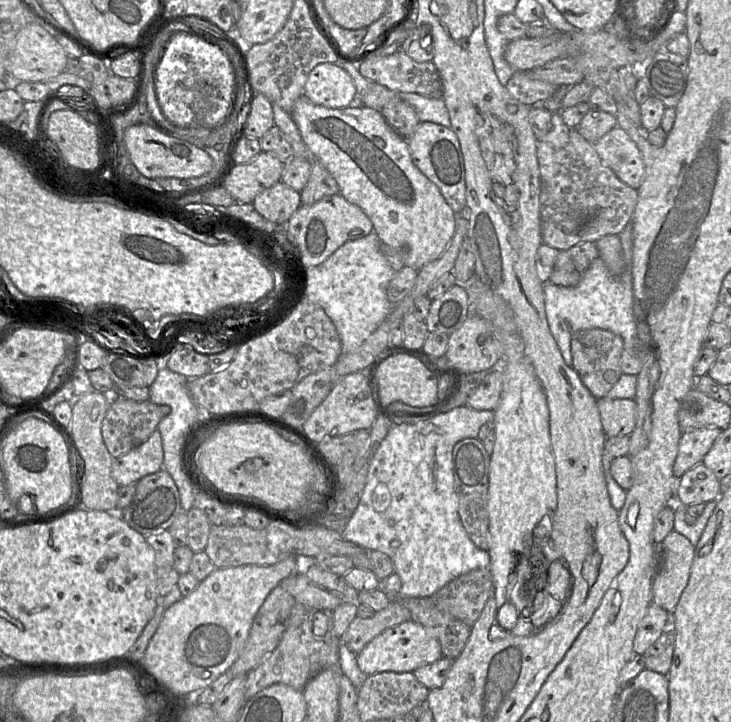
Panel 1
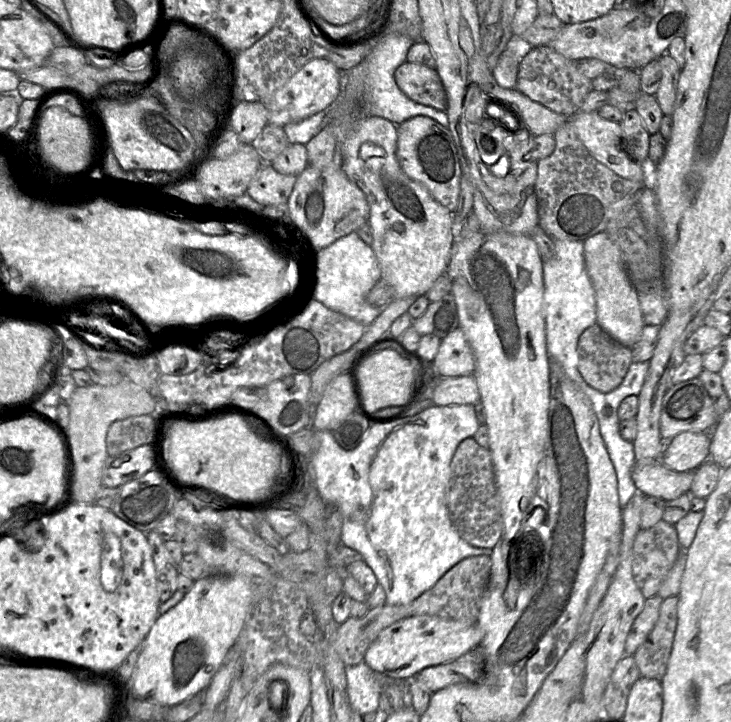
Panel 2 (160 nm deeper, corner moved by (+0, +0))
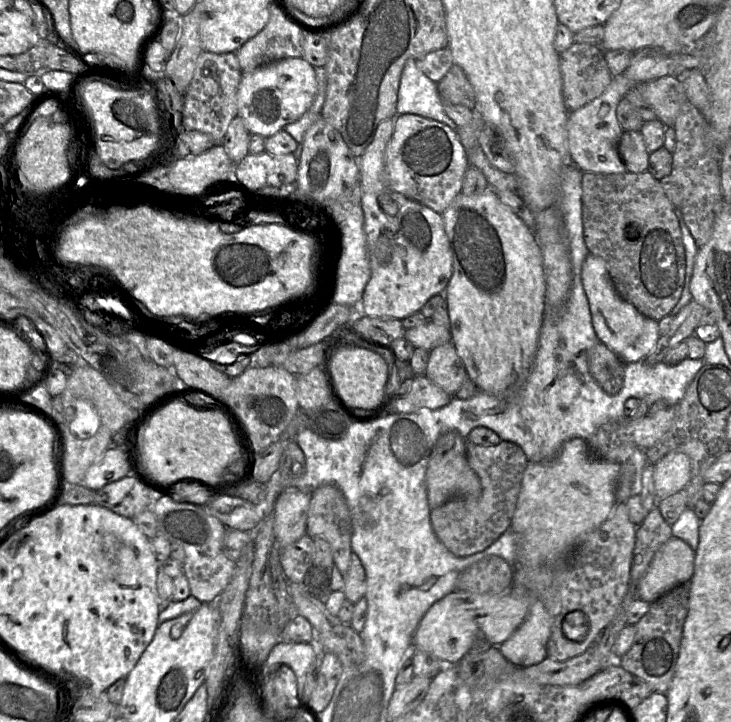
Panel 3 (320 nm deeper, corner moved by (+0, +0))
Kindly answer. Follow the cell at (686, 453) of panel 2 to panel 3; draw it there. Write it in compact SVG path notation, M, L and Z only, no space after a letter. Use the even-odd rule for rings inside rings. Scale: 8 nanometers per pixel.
M673 451L662 457L653 469L656 497L666 498L683 491L690 481L691 463L689 457Z

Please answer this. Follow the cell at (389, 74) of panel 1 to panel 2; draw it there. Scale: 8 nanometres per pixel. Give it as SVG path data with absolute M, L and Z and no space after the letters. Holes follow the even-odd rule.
M406 61L395 70L394 79L414 102L446 112L446 91L435 69Z

